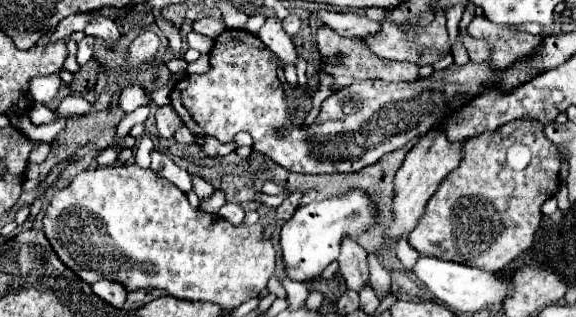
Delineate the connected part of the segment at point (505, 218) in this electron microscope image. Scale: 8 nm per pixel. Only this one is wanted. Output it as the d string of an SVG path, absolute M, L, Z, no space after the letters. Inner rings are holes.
M513 120L495 132L483 132L481 136L469 138L465 142L465 154L459 164L437 188L437 192L427 202L425 214L409 234L409 244L427 256L451 260L457 264L473 264L485 272L497 272L507 266L521 252L529 250L535 232L541 224L541 206L547 198L555 196L559 190L559 156L553 142L545 138L543 124L537 120ZM511 144L525 144L531 148L533 158L529 166L521 172L513 172L505 162L505 152Z

